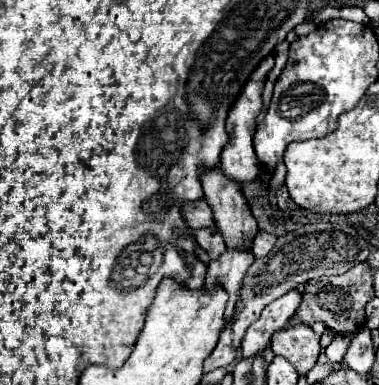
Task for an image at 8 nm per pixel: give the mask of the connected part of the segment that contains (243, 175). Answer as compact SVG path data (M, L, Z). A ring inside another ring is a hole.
M264 58L264 66L260 66L260 70L256 70L256 74L252 74L252 78L248 80L248 86L244 86L244 94L240 94L240 102L236 102L236 106L232 106L232 114L228 116L228 146L224 146L222 150L222 158L220 158L220 170L234 182L238 184L246 184L258 178L260 174L260 164L258 158L254 154L252 148L252 136L256 130L254 118L262 108L262 88L264 82L268 78L268 72L274 68L274 58Z

